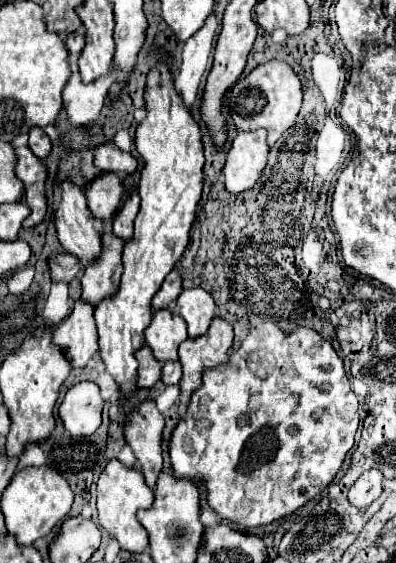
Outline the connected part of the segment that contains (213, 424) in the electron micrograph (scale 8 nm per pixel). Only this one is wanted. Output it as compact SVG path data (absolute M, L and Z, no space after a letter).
M266 321L266 323L250 329L250 333L242 341L242 345L230 355L228 363L224 363L220 367L204 369L202 385L192 393L192 399L188 403L186 413L178 419L178 425L170 435L168 453L170 453L170 463L172 463L172 469L174 469L176 477L196 481L204 489L208 505L220 517L250 529L250 527L260 527L260 525L268 525L276 519L282 519L282 517L294 513L296 509L300 509L306 501L310 501L318 493L322 493L332 483L338 469L342 467L342 461L344 461L346 453L354 445L354 435L356 435L356 429L358 429L358 421L360 421L358 419L358 399L352 393L350 381L344 373L344 361L338 357L334 347L326 339L322 339L314 329L300 327L292 333L284 333L278 325L274 325L272 321Z

